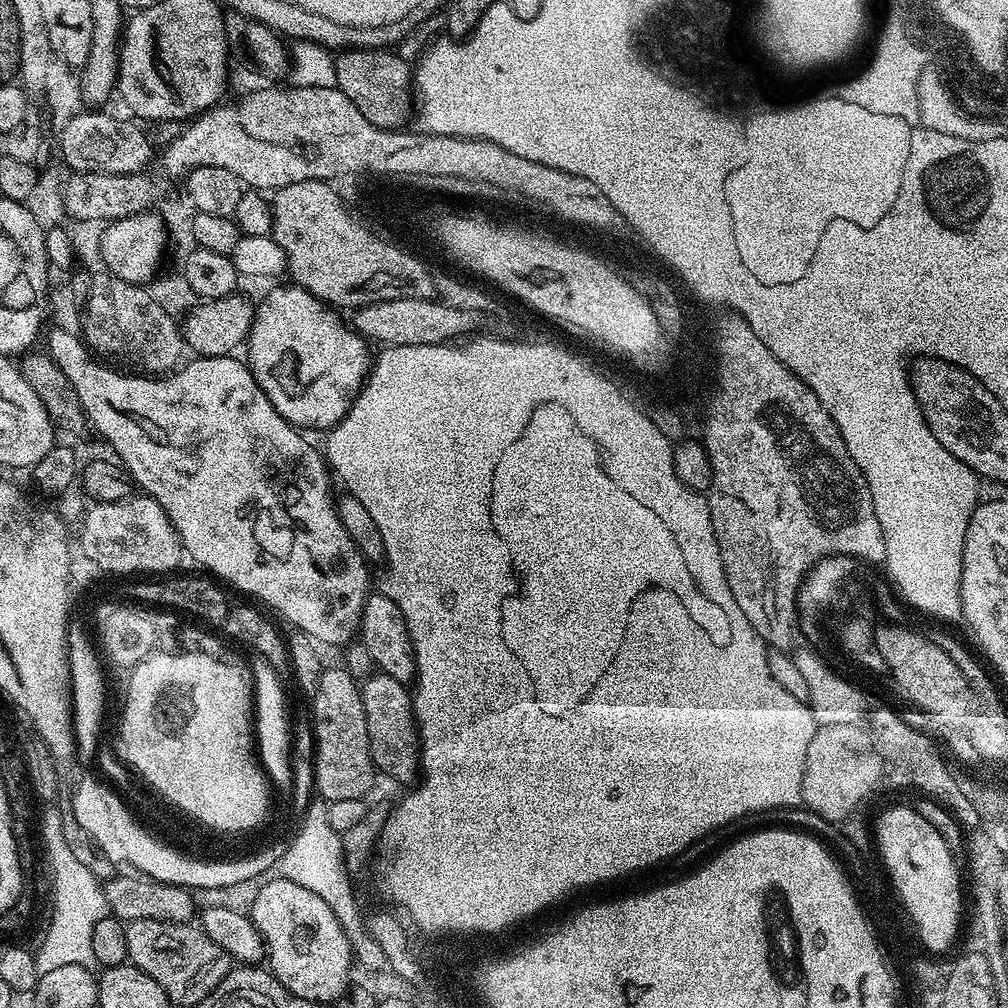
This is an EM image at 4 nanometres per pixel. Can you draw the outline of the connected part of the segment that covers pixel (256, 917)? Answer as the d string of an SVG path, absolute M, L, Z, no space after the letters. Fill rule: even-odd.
M276 878L265 879L256 888L256 897L252 902L250 915L254 926L262 934L266 945L266 964L276 981L283 988L288 988L298 998L313 1000L318 1006L332 1004L335 1000L343 1001L349 993L350 977L354 967L352 948L348 945L349 933L340 919L314 894L314 890L306 890L306 886L298 886L298 882Z

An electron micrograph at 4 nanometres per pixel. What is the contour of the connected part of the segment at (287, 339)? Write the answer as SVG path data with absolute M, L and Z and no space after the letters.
M291 287L272 288L265 294L264 301L255 305L256 316L252 320L252 329L248 331L246 341L246 363L274 410L278 410L278 414L282 414L282 418L289 424L300 430L331 430L351 410L353 402L360 395L360 389L364 387L364 381L370 371L370 344L349 327L337 309L325 304L305 288Z

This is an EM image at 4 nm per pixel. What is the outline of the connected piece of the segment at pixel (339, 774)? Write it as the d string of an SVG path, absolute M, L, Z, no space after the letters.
M342 666L325 667L318 681L316 705L310 710L312 724L316 727L316 750L314 749L314 788L325 796L325 801L340 799L360 799L367 797L372 783L378 779L378 773L372 763L372 749L368 747L368 727L366 710L362 710L360 684Z

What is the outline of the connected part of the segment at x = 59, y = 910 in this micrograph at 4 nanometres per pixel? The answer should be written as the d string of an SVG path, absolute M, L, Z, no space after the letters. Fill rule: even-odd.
M60 860L60 884L50 884L52 894L52 918L48 932L36 950L36 971L38 974L61 966L95 965L94 950L91 949L91 935L95 923L109 915L108 903L104 897L101 881L96 880L84 866L75 860Z

